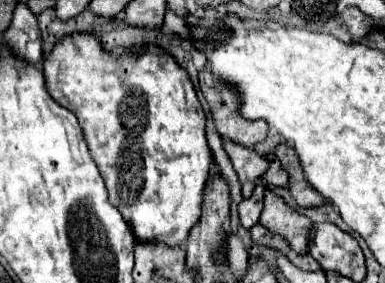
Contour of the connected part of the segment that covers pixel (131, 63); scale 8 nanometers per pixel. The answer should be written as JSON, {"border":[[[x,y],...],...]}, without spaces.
{"border":[[[72,33],[56,43],[42,71],[50,97],[78,117],[90,155],[106,181],[110,203],[132,227],[136,243],[166,243],[174,247],[188,241],[188,233],[202,213],[204,187],[212,163],[204,135],[206,117],[188,73],[158,47],[146,47],[140,57],[108,55],[92,33]]]}

